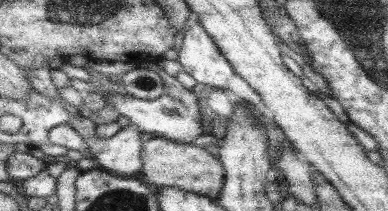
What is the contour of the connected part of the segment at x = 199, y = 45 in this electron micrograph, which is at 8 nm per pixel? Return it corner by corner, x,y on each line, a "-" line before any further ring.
199,22
185,32
176,60
181,63
181,71
189,73
197,83
215,89
227,90
228,80
234,74
229,60

